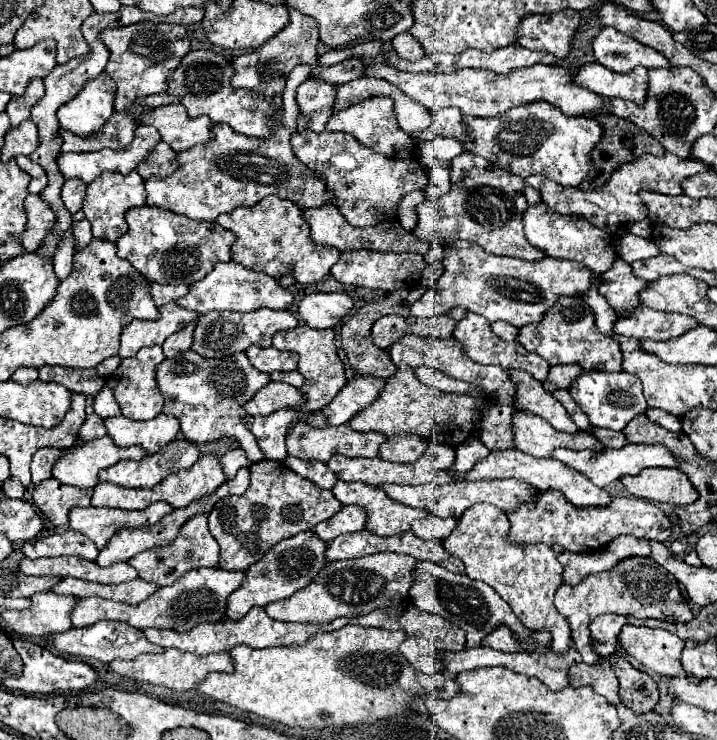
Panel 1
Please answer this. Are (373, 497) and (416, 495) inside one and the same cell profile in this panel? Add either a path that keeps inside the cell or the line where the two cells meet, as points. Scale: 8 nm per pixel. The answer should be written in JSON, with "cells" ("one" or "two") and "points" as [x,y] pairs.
{"cells":"two","points":[[379,487],[392,500],[400,502],[400,504],[406,504],[406,506],[423,508],[425,511],[429,512],[429,515]]}

